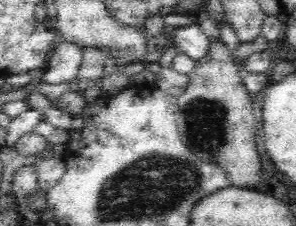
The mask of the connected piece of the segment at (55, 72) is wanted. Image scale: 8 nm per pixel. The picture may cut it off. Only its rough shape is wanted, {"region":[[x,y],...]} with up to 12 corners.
{"region":[[59,40],[35,82],[72,82],[82,47]]}

